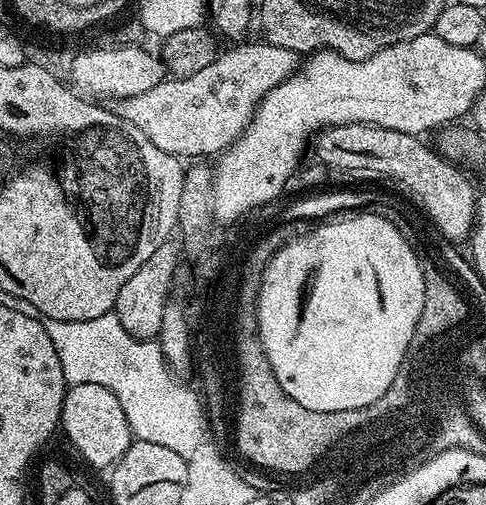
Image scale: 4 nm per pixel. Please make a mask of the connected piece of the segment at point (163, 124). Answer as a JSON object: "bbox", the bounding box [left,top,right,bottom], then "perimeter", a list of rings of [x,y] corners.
{"bbox":[115,41,302,157],"perimeter":[[[240,41],[229,51],[221,50],[206,69],[185,79],[166,77],[154,89],[138,93],[115,104],[115,114],[125,123],[142,129],[158,149],[177,157],[184,155],[219,156],[236,140],[252,120],[256,107],[282,81],[291,77],[302,59],[282,45],[263,41]]]}

